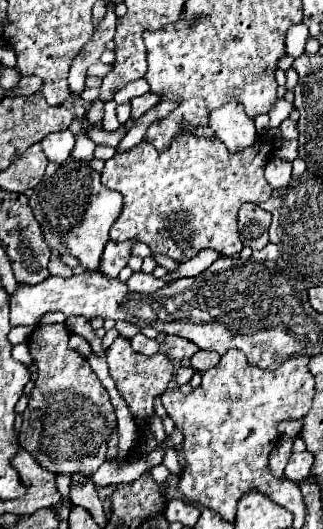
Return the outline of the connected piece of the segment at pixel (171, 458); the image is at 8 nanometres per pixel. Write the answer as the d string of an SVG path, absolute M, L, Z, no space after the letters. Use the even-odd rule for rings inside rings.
M162 448L166 454L164 454L164 464L170 466L170 470L174 474L181 474L183 472L183 467L179 464L179 457L176 454L174 448Z

